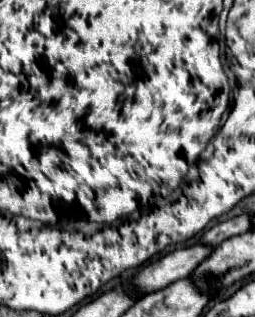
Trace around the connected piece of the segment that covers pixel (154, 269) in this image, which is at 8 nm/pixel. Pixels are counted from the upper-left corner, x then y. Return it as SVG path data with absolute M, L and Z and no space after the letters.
M197 243L193 247L175 249L175 251L167 253L165 257L161 257L159 261L143 267L131 279L131 283L135 287L139 287L143 293L159 291L159 289L167 287L169 283L189 277L211 253L213 253L213 247L203 245L203 243Z

